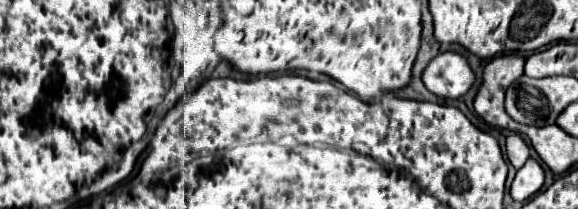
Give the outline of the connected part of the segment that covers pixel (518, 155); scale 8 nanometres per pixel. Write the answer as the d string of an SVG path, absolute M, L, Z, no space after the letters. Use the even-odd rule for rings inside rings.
M512 134L512 136L506 138L506 154L508 154L510 164L512 164L516 170L522 168L524 162L528 160L528 156L530 156L526 142L524 142L518 134Z

